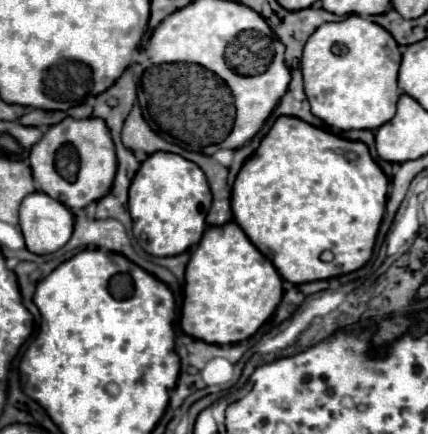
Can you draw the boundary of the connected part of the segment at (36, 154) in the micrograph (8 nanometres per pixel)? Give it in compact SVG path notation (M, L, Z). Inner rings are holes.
M72 119L52 125L30 153L30 167L36 189L62 201L70 209L82 209L112 189L116 173L116 151L110 131L102 119Z

